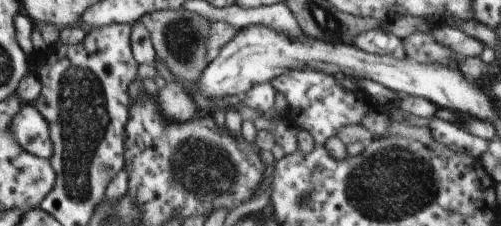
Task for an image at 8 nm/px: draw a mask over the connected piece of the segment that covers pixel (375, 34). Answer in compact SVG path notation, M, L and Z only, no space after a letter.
M380 28L358 33L352 44L357 49L368 54L390 56L394 59L405 57L405 47L401 39L396 38L392 33L385 33Z

